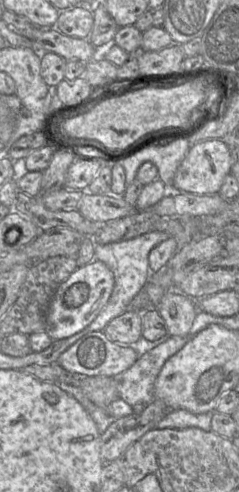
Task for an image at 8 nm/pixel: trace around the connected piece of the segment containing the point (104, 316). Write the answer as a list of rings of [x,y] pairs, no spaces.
[[[153,230],[132,239],[95,245],[95,259],[105,263],[113,272],[114,287],[107,304],[100,311],[97,317],[82,330],[85,332],[80,336],[80,338],[90,332],[103,331],[112,319],[127,310],[127,307],[133,298],[149,280],[151,272],[148,256],[150,251],[169,237],[171,236],[166,232]]]

